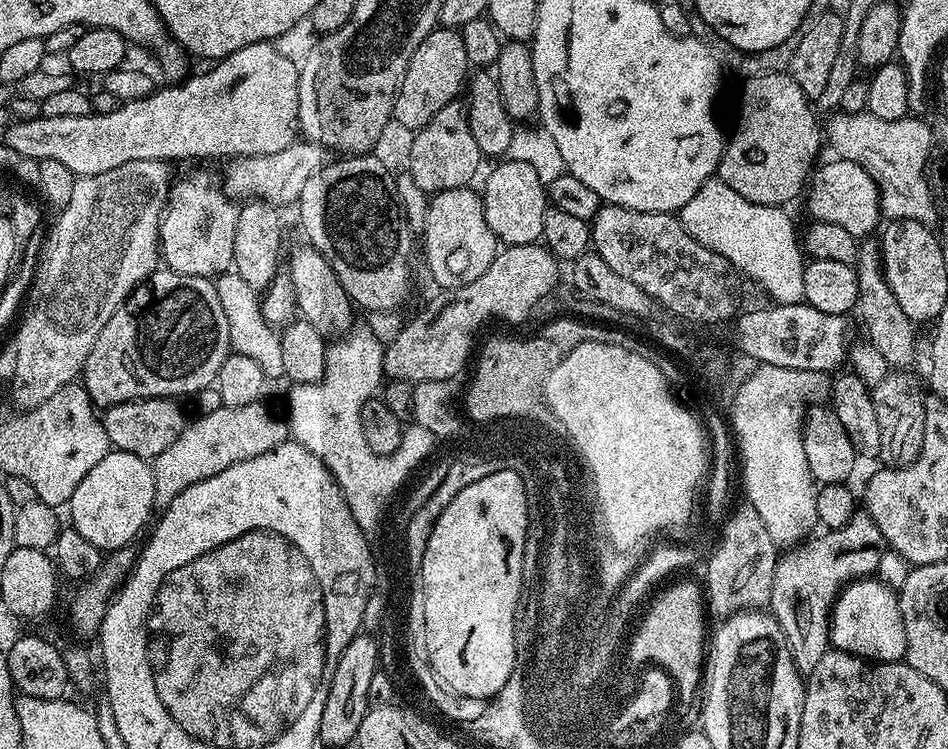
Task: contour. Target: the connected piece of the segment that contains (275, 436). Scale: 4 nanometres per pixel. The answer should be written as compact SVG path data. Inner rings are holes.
M260 400L244 406L216 406L213 412L198 417L193 424L185 423L182 434L151 461L150 478L154 482L156 504L167 506L182 490L194 486L194 482L222 474L222 470L243 460L258 458L258 454L266 454L285 443L289 436L287 423L281 417L279 420Z

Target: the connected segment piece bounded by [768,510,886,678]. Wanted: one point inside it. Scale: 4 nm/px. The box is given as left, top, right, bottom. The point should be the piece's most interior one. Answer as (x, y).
(808, 578)

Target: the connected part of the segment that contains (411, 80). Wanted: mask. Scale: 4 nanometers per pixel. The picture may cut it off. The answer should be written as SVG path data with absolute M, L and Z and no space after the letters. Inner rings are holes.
M443 26L433 28L431 34L418 46L414 58L410 60L410 66L400 83L400 91L396 93L396 105L392 107L392 120L400 123L404 128L412 128L411 130L418 130L422 126L426 126L426 122L430 122L430 118L434 114L438 114L438 110L442 110L442 106L453 103L459 97L456 95L459 94L460 87L465 87L464 75L468 71L470 71L470 65L460 32L455 28Z

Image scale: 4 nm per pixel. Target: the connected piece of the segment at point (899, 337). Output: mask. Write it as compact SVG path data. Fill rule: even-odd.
M868 238L860 244L854 265L856 277L858 278L858 298L854 309L855 315L860 315L864 323L863 334L874 348L880 351L886 359L888 366L894 370L904 370L911 367L914 358L914 328L915 323L907 318L899 306L894 292L890 290L889 284L883 274L879 241Z

